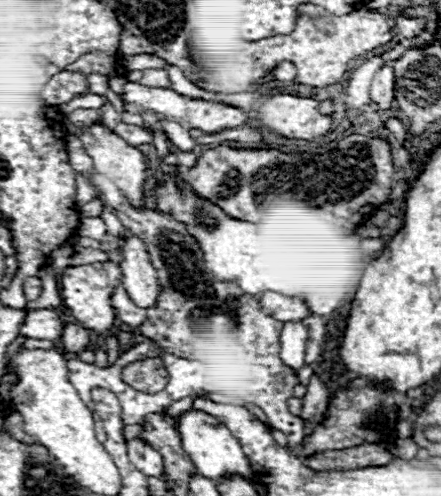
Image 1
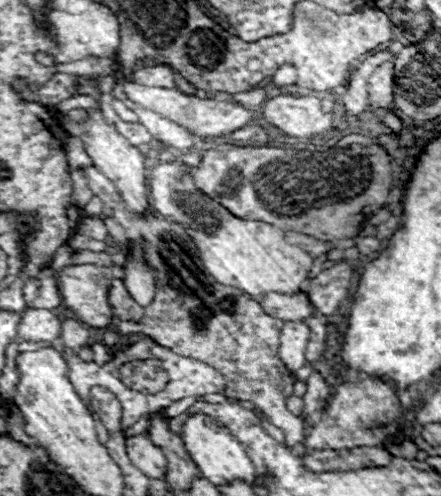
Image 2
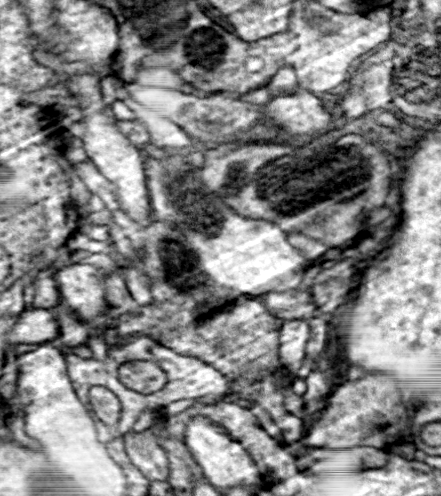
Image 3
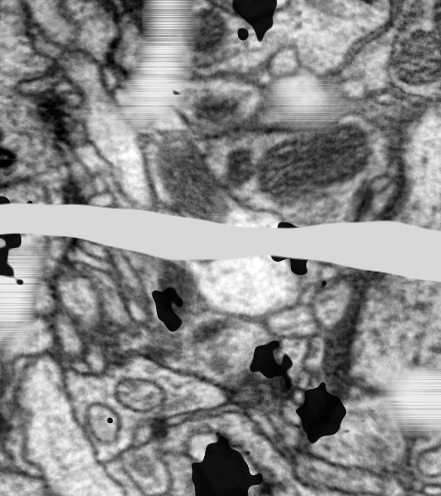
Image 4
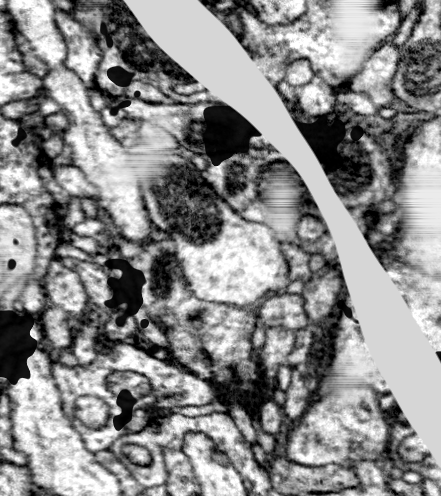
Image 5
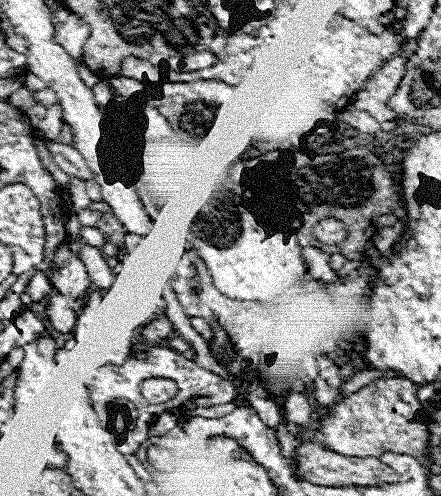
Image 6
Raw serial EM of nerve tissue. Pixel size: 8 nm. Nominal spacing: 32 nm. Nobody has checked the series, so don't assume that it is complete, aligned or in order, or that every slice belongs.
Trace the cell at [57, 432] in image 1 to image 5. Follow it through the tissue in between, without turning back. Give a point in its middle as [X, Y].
[38, 428]

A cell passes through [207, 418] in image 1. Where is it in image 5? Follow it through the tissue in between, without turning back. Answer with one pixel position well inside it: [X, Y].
[219, 482]

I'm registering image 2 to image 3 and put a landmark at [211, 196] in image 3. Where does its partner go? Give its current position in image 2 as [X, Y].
[211, 196]

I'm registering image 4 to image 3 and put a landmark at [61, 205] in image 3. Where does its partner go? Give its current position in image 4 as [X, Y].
[62, 188]

